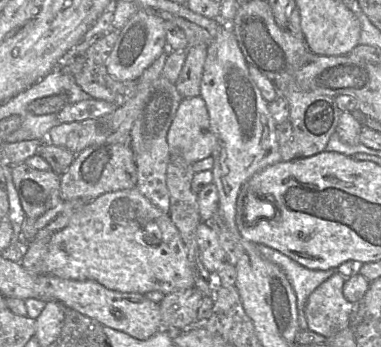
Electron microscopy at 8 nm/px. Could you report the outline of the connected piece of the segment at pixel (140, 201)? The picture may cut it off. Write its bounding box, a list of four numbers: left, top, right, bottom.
[46,187,195,295]

